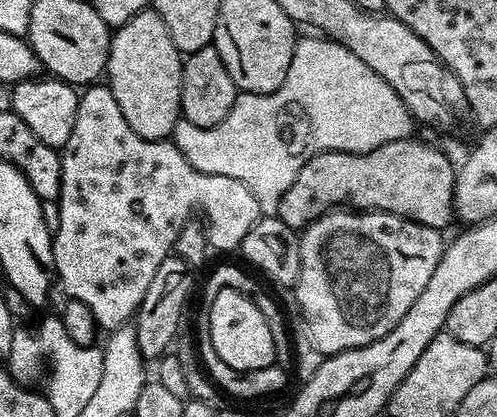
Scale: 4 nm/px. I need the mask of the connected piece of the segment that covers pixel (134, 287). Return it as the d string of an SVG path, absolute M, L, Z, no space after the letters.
M105 84L90 85L78 97L75 128L71 128L71 136L61 154L61 197L56 203L55 209L57 209L57 226L55 222L53 269L56 277L59 279L60 285L61 282L65 285L66 292L75 301L82 302L93 313L93 318L99 325L109 326L108 328L124 326L136 315L151 280L155 280L155 272L159 272L159 264L163 264L163 260L170 257L171 247L179 236L180 230L183 229L185 222L194 217L195 212L193 210L202 210L205 213L203 218L207 223L208 245L214 251L215 249L236 251L247 236L247 232L251 232L251 228L257 223L257 219L262 217L259 204L247 188L247 184L232 179L231 176L215 176L214 174L199 172L187 161L183 152L179 152L179 148L171 140L152 142L136 134L131 128L131 124L127 124L127 120L123 120L123 112L119 112L119 104L115 104L115 96L110 92L108 85Z

